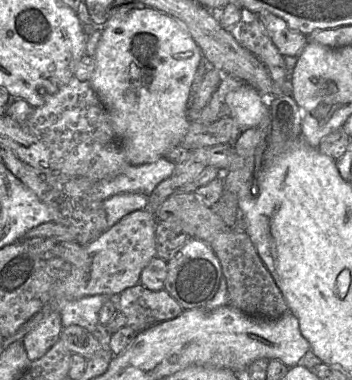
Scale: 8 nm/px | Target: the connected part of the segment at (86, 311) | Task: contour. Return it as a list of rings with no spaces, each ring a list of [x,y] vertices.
[[[94,295],[78,300],[56,299],[51,310],[61,314],[63,328],[77,325],[93,332],[99,323],[99,311],[108,300],[116,300],[117,296]]]

